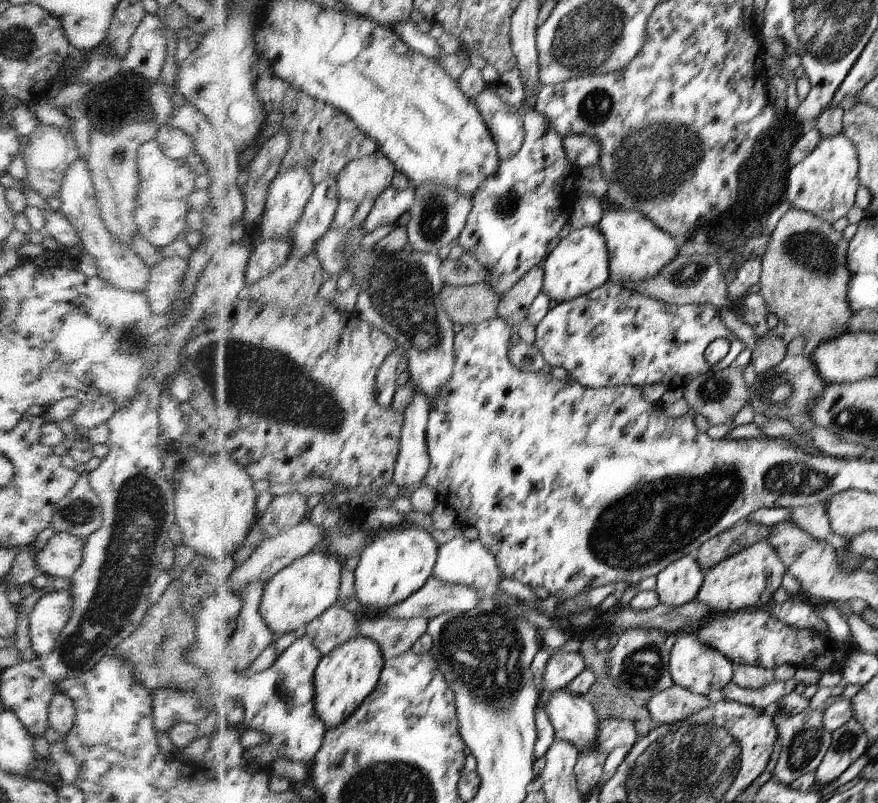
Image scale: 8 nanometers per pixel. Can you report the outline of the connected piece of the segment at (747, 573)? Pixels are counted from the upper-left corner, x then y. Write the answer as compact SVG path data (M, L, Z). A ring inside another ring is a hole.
M762 540L750 545L747 549L741 550L732 557L725 558L714 569L705 572L706 576L703 578L702 588L699 590L696 599L709 606L712 615L744 611L745 608L752 608L752 606L770 606L773 594L781 586L782 577L786 572L783 560L778 556L776 549L767 540Z

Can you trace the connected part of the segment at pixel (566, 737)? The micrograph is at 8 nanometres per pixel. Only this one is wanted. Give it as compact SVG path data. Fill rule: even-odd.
M567 688L560 689L548 696L545 711L555 730L555 738L573 744L580 752L581 759L587 759L590 754L596 754L597 738L599 737L598 716L593 704L582 696L572 694Z

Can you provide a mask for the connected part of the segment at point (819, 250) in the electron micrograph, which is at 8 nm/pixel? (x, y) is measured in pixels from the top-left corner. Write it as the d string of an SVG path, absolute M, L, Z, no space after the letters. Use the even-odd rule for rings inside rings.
M792 207L780 218L776 228L769 236L766 253L761 256L761 275L759 286L768 312L772 312L787 328L798 330L800 336L807 336L808 354L822 341L833 339L850 327L852 310L847 298L851 274L847 266L850 242L844 239L833 223L821 219L810 211Z

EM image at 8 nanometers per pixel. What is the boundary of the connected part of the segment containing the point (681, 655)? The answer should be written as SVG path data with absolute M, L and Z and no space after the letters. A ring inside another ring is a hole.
M682 632L669 651L669 670L674 684L690 692L708 696L712 690L723 690L724 686L732 681L735 664L719 650L700 642L697 632Z

